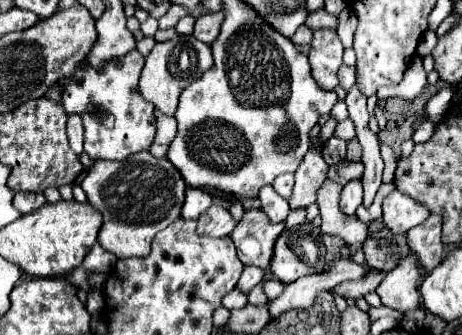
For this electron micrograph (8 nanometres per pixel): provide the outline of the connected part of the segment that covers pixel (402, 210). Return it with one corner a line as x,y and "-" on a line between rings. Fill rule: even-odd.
392,191
384,199
384,223
392,233
408,233
414,225
422,223
430,213
414,199
404,197
400,191

